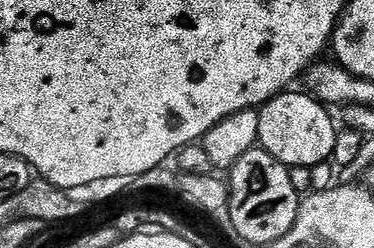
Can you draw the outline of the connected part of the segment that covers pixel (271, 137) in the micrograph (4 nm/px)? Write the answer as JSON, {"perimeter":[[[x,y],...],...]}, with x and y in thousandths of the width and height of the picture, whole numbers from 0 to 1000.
{"perimeter":[[[767,363],[751,387],[730,387],[701,423],[690,452],[690,581],[773,681],[791,669],[840,677],[850,661],[874,657],[890,633],[906,520],[893,516],[893,484],[882,472],[885,440],[874,423],[842,403],[816,367],[786,367]]]}

